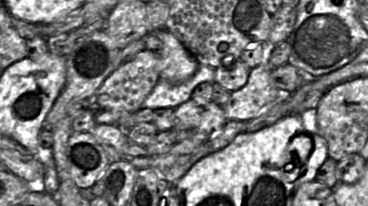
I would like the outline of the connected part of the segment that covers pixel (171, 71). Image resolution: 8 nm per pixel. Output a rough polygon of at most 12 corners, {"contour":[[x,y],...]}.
{"contour":[[165,28],[160,78],[181,83],[192,78],[199,64]]}

